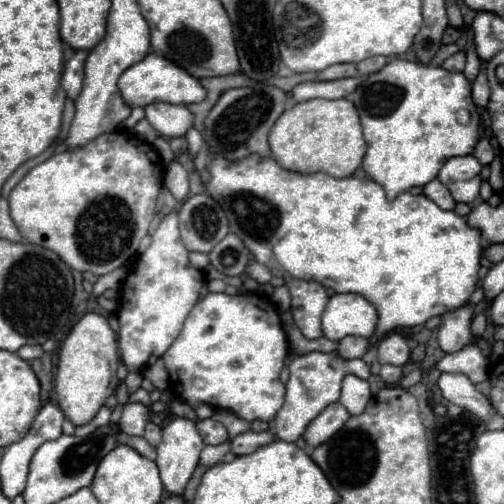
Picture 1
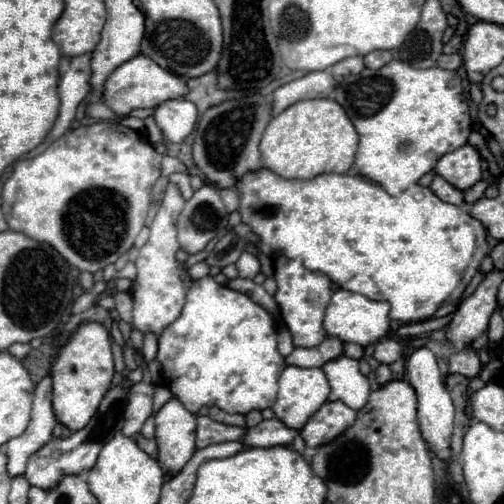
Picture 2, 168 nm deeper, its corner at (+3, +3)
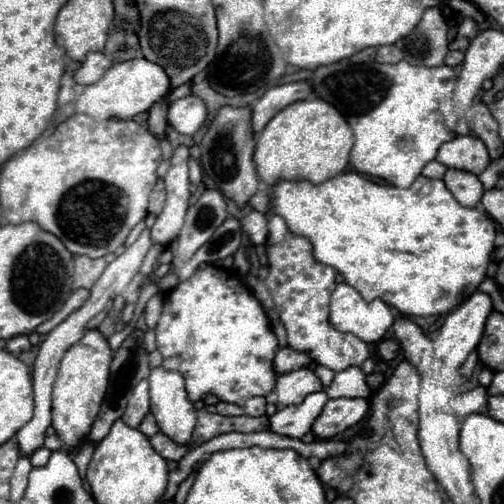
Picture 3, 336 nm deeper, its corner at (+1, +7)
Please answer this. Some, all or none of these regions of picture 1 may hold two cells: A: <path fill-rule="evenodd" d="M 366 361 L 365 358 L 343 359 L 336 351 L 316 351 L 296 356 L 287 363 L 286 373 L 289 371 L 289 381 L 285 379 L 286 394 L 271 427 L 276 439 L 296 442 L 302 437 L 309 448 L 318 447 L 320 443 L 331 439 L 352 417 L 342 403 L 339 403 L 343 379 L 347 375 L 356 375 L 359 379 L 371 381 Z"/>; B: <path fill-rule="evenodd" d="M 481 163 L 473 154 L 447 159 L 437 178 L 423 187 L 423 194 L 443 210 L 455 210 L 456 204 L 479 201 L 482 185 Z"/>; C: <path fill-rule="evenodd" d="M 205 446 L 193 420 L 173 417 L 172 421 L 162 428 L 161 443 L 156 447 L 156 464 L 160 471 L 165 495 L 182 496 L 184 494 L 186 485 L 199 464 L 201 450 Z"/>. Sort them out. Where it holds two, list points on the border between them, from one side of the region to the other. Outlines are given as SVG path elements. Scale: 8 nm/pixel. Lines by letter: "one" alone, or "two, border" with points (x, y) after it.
A: two, border (338, 402), (335, 401), (327, 404), (306, 425), (302, 436)
B: two, border (436, 179), (447, 189), (456, 203)
C: one

